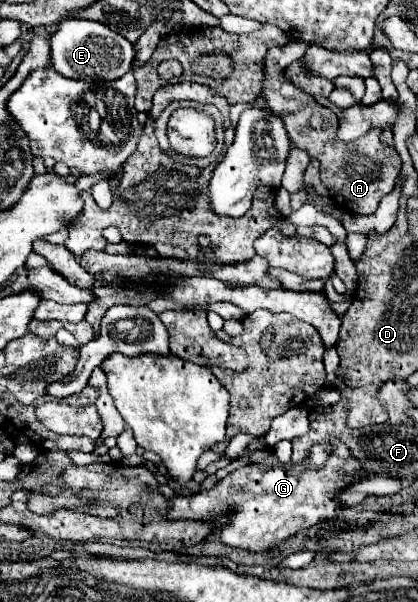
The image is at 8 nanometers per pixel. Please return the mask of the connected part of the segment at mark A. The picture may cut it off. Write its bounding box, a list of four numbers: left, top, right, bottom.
[262,41,402,215]

